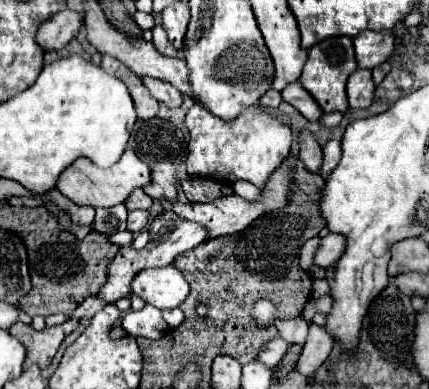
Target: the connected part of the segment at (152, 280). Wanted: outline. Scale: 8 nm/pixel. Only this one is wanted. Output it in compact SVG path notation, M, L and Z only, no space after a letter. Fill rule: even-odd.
M175 265L161 269L145 269L131 283L133 295L155 305L157 309L175 309L189 295L189 283Z

